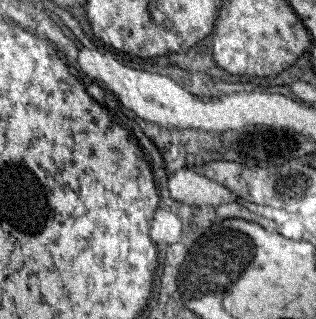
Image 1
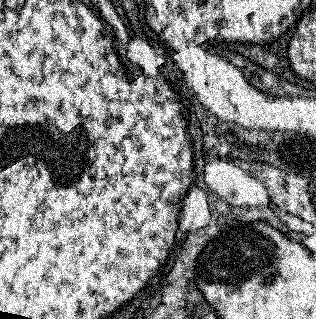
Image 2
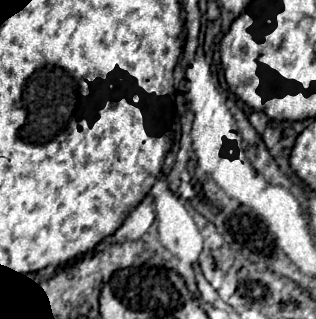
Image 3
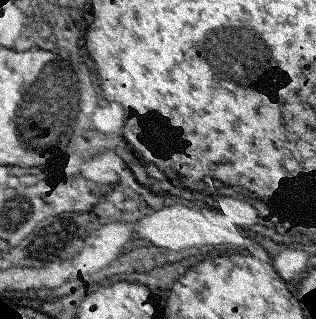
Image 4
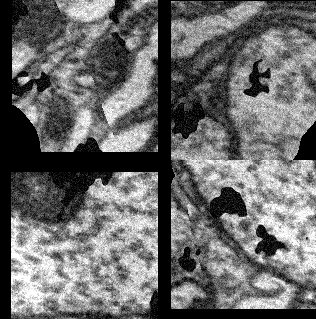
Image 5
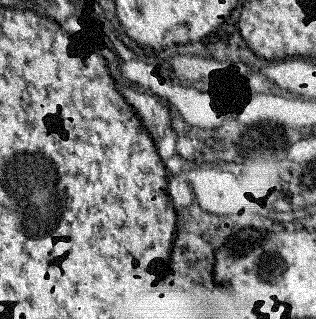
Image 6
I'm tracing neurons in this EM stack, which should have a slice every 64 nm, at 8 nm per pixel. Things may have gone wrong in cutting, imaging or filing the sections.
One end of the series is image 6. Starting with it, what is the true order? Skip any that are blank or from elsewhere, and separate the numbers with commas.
6, 5, 3, 2, 1, 4

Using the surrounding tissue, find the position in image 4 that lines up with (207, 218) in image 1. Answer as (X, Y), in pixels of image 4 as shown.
(74, 143)

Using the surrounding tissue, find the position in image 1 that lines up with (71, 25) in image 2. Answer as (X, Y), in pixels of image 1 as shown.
(21, 59)

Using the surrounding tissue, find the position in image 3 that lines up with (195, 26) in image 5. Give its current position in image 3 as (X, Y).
(208, 138)

